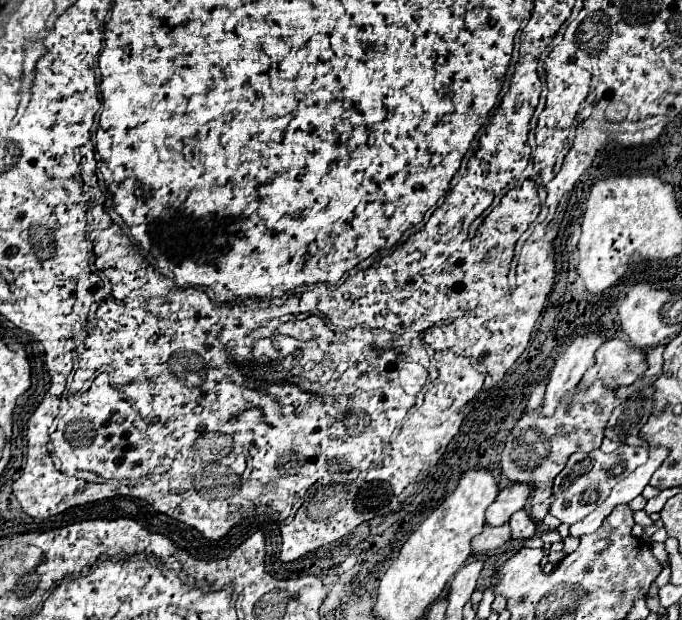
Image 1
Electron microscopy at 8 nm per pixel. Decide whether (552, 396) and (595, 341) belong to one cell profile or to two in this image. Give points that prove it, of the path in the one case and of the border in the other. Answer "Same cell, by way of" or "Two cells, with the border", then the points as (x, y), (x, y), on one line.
Same cell, by way of (566, 368)

